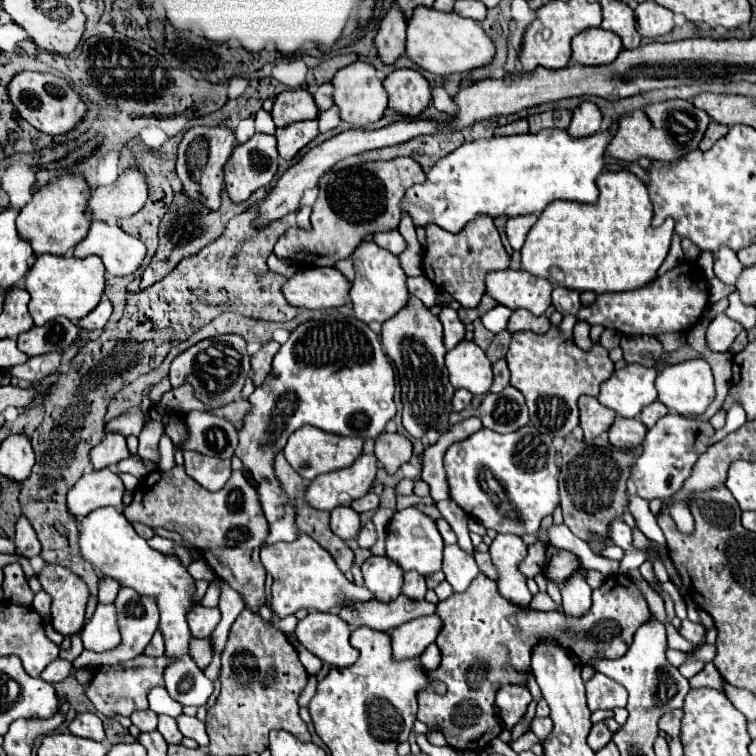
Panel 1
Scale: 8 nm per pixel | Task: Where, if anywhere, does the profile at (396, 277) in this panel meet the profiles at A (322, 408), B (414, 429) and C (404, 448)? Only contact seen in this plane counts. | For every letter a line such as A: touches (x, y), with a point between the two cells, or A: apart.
A: touches (358, 318)
B: touches (398, 310)
C: apart

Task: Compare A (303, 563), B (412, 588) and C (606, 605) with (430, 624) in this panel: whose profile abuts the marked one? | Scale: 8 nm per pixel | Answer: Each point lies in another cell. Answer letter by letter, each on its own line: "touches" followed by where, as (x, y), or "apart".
A: apart
B: apart
C: touches (441, 627)

